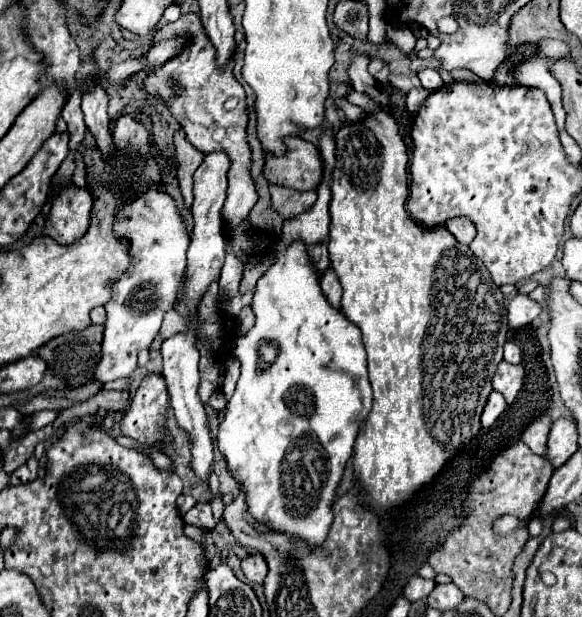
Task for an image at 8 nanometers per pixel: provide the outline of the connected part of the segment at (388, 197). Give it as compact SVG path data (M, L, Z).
M369 110L365 112L365 118L359 122L349 122L345 120L341 128L335 134L335 144L337 144L337 164L333 168L333 184L331 184L331 230L329 230L329 258L331 258L331 268L335 270L341 288L343 288L343 300L341 300L341 310L347 316L349 322L353 322L361 334L363 334L363 344L367 350L367 362L369 362L369 382L373 386L373 408L359 428L357 440L355 440L355 458L353 458L353 468L357 476L357 484L363 488L363 498L367 506L375 506L379 512L391 512L397 506L405 504L423 484L431 482L435 474L447 464L451 456L455 456L465 444L471 442L471 438L479 432L481 422L479 416L485 408L485 402L491 394L491 380L497 370L497 364L503 360L503 346L507 342L507 312L505 312L505 298L491 282L491 276L483 262L471 254L469 246L459 244L459 250L455 254L447 254L443 258L443 250L451 250L455 246L455 236L445 228L445 226L435 226L435 230L423 230L417 226L417 222L407 214L407 196L409 196L409 174L407 174L407 146L403 138L399 136L399 126L397 120L385 112L385 110Z

